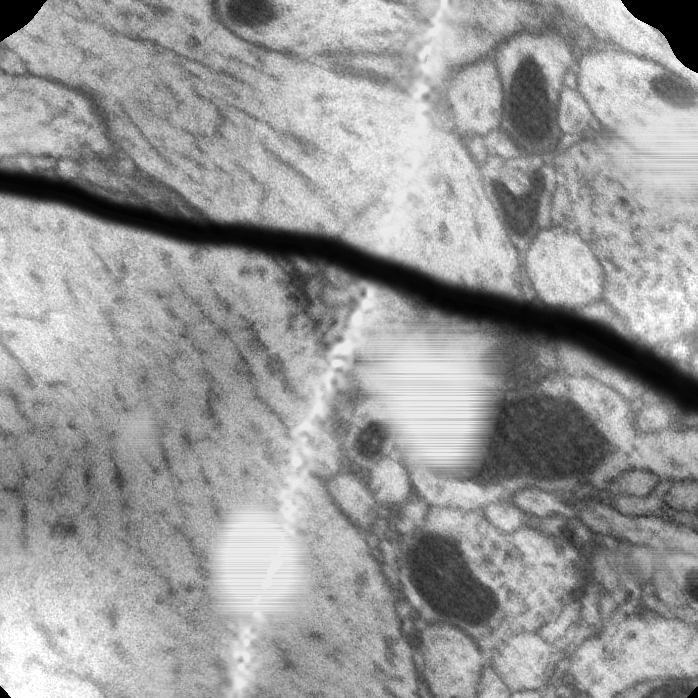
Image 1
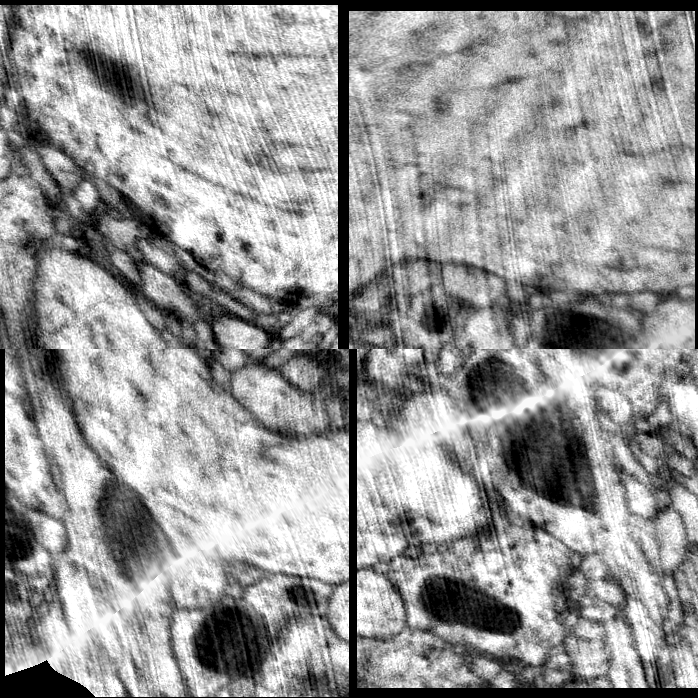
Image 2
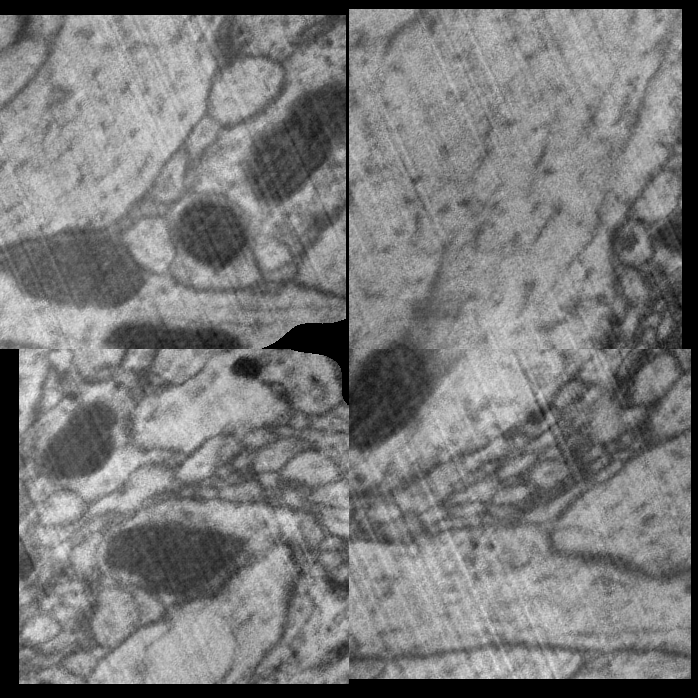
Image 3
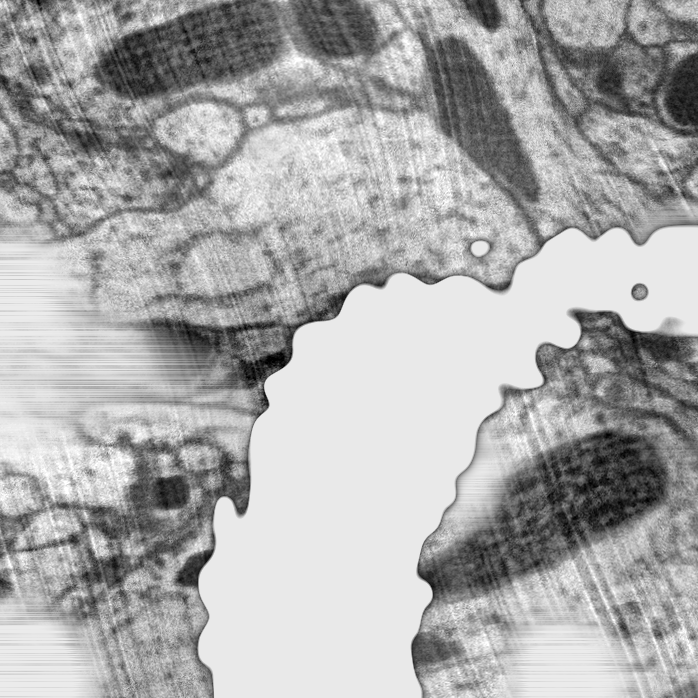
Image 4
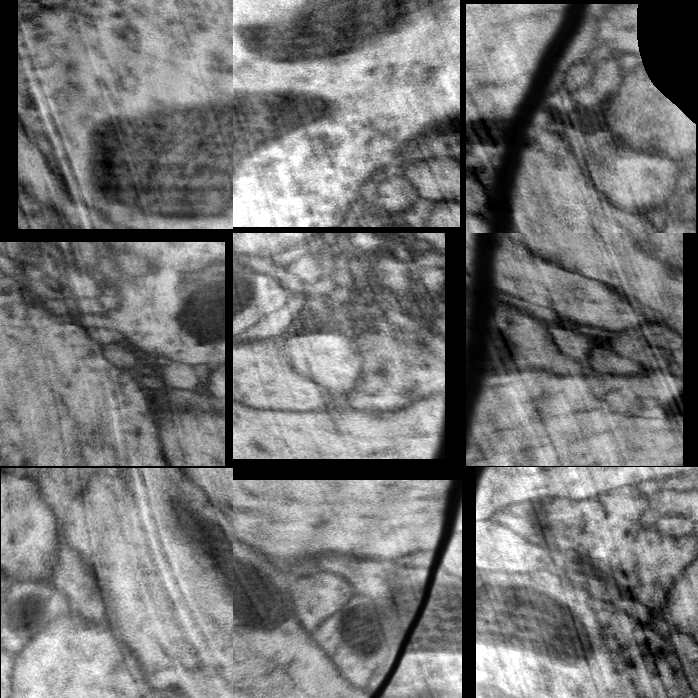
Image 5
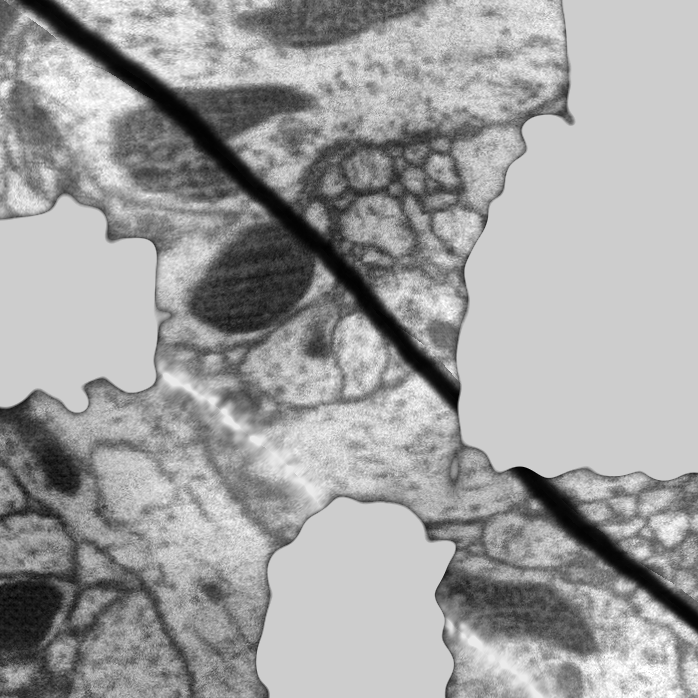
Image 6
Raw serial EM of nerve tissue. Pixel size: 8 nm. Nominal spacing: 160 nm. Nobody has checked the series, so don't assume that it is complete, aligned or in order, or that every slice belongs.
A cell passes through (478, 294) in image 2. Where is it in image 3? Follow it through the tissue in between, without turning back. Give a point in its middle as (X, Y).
(660, 201)

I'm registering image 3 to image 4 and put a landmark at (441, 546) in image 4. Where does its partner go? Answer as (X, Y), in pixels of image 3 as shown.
(482, 279)

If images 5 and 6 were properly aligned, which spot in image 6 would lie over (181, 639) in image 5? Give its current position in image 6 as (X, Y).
(204, 645)

